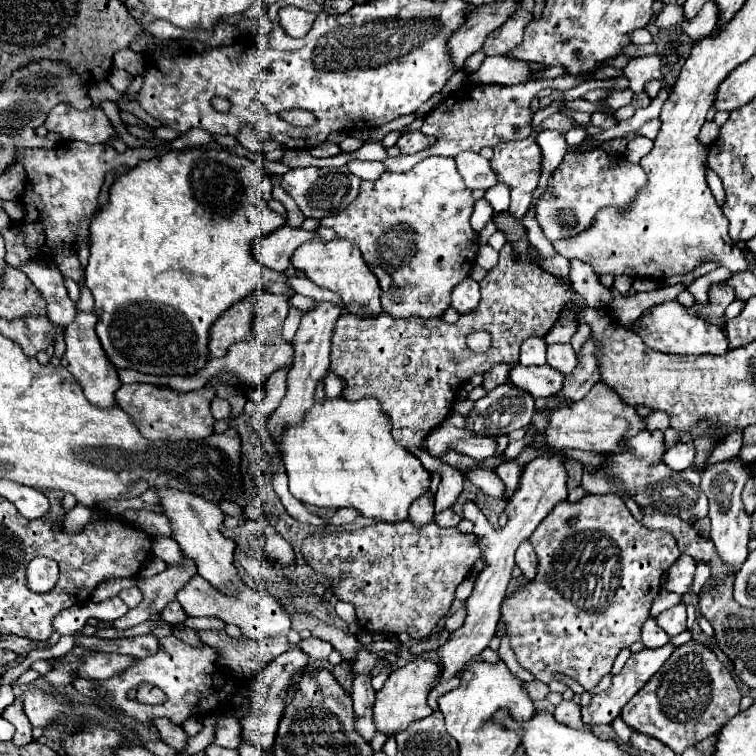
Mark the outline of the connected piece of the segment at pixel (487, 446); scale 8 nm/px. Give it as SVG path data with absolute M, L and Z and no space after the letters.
M473 438L473 440L457 442L455 450L457 450L457 452L463 452L463 454L475 458L475 460L483 460L483 458L495 456L495 452L497 452L497 442L495 442L495 440L489 440L489 438Z

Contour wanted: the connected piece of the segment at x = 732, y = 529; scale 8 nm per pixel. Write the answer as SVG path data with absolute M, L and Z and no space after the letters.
M731 460L731 462L719 462L719 464L711 464L705 468L703 476L701 476L701 490L707 494L709 498L709 518L711 518L711 540L717 548L717 554L721 558L721 562L729 568L733 568L733 572L737 572L741 568L741 564L745 562L745 558L749 556L749 526L751 526L751 518L745 512L743 504L741 504L741 490L749 478L749 468L741 462L741 460Z

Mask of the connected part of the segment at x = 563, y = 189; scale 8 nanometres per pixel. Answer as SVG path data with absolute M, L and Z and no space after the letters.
M601 148L585 150L585 152L567 152L563 162L555 168L549 178L547 190L535 204L535 218L543 230L543 234L553 242L569 236L579 236L593 224L593 216L601 208L621 208L627 212L633 206L633 200L645 188L647 176L637 166L631 164L625 156L607 154Z

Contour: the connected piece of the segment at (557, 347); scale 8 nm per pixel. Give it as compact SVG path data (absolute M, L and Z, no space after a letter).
M549 344L547 346L547 364L555 370L569 376L577 366L577 356L571 344Z

